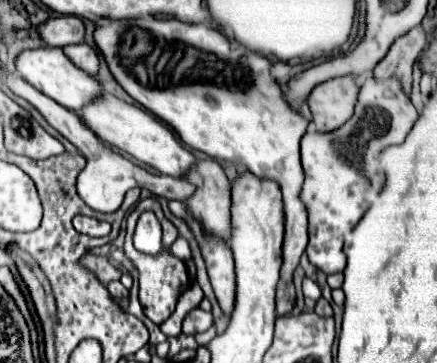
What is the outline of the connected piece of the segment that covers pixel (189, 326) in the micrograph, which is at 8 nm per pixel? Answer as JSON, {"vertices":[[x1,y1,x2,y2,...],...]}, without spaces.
{"vertices":[[194,308,186,318,184,318,184,326,182,332,184,334,198,334,198,332,206,332,212,326,212,314,204,312,200,308]]}

